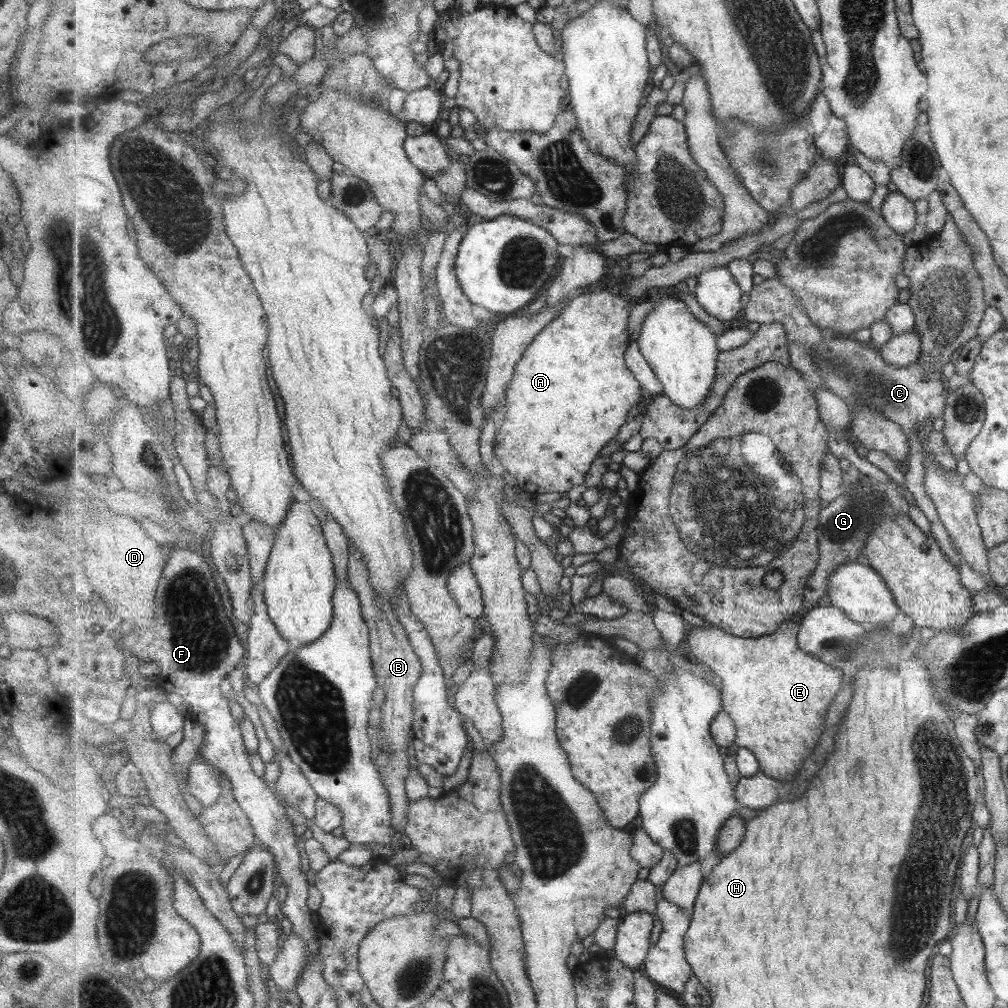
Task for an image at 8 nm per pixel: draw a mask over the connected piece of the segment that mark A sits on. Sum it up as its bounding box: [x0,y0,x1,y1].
[494,290,643,496]

